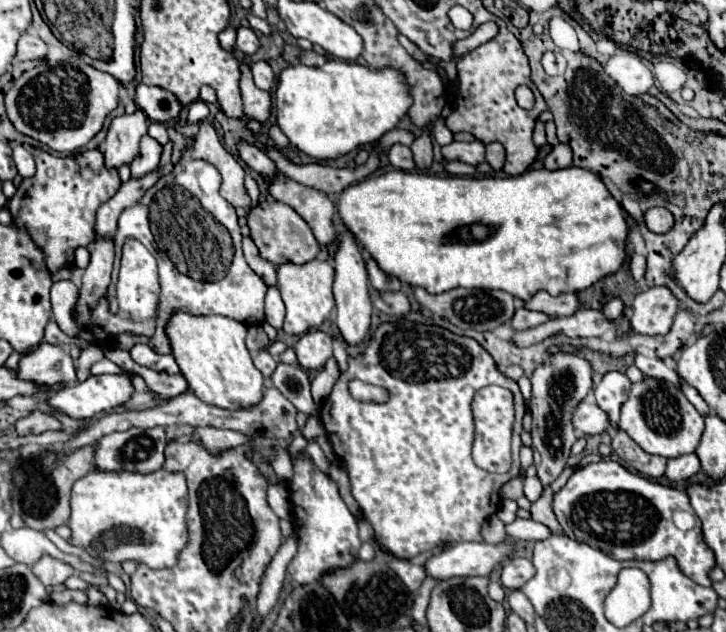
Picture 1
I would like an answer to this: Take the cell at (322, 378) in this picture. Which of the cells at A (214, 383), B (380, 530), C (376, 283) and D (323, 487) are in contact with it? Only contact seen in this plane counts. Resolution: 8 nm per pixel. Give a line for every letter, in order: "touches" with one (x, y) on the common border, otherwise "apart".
A: apart
B: touches (331, 389)
C: apart
D: apart

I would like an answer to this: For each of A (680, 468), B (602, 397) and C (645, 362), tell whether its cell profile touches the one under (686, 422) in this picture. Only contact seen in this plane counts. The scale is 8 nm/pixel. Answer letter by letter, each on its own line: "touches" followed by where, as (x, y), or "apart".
A: touches (681, 455)
B: touches (621, 405)
C: touches (663, 380)

